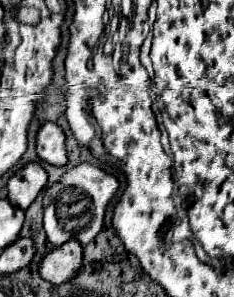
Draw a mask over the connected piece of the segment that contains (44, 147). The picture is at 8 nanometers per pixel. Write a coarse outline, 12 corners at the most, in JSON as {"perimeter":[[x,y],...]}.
{"perimeter":[[42,123],[36,151],[42,161],[66,165],[66,137],[56,123]]}

